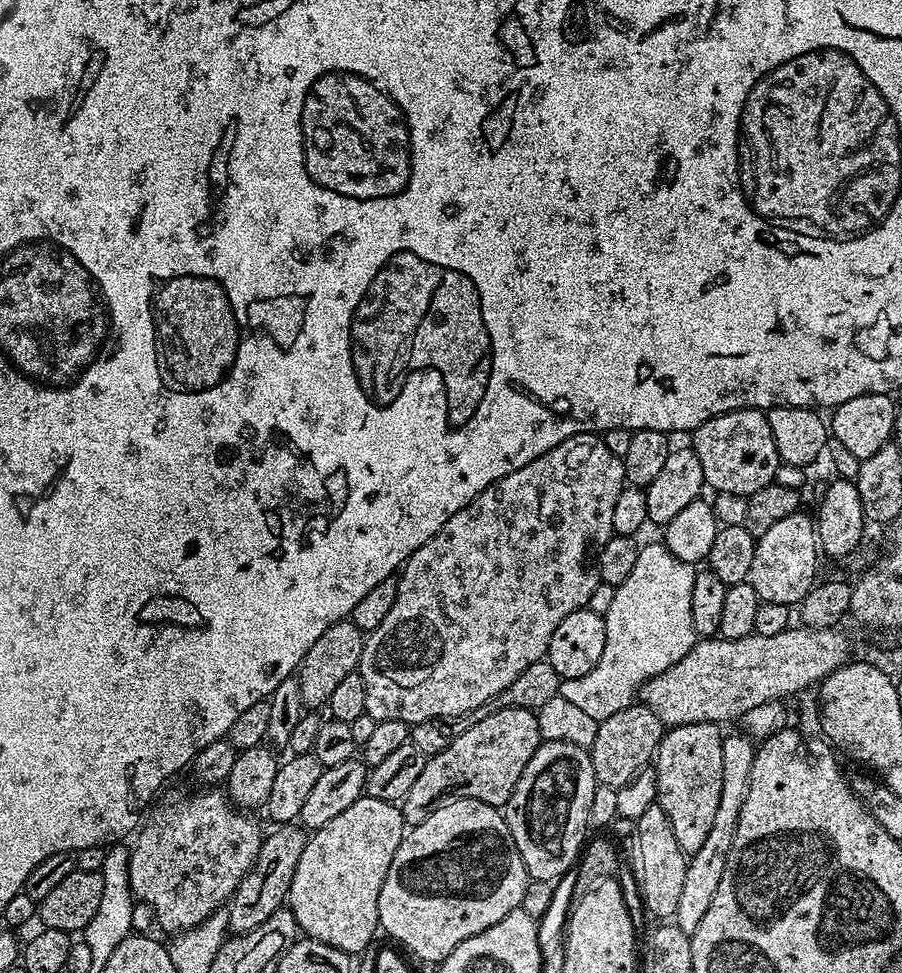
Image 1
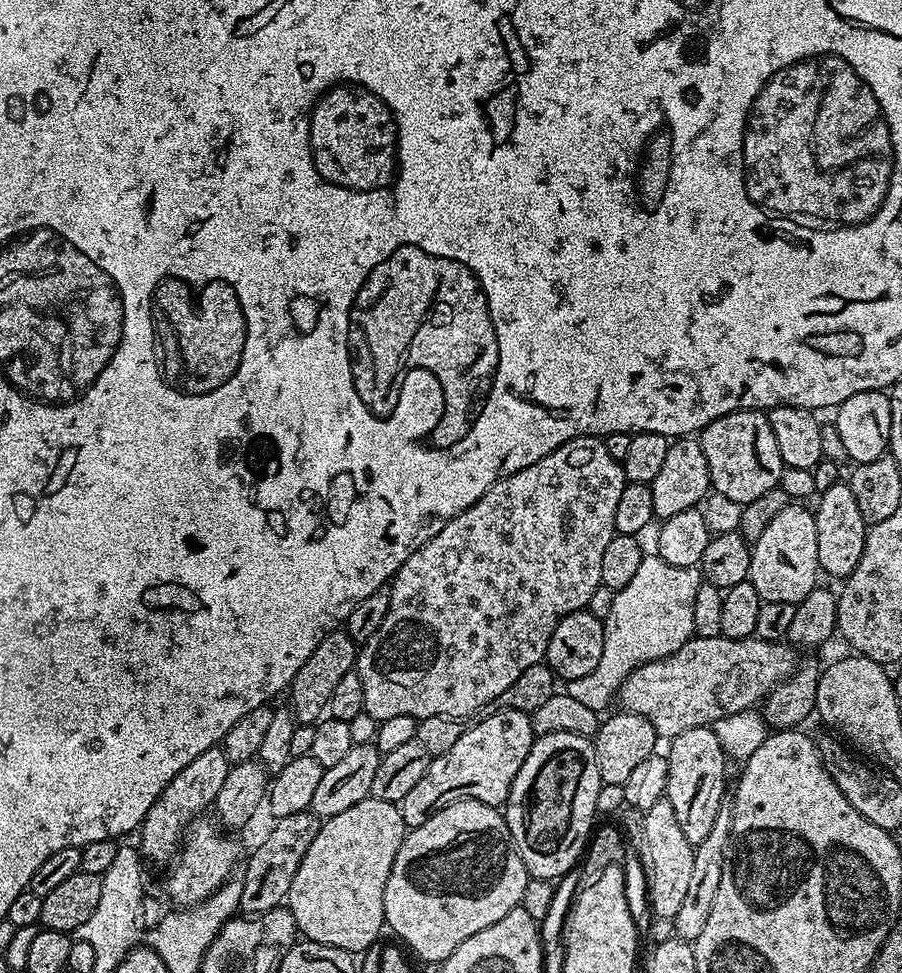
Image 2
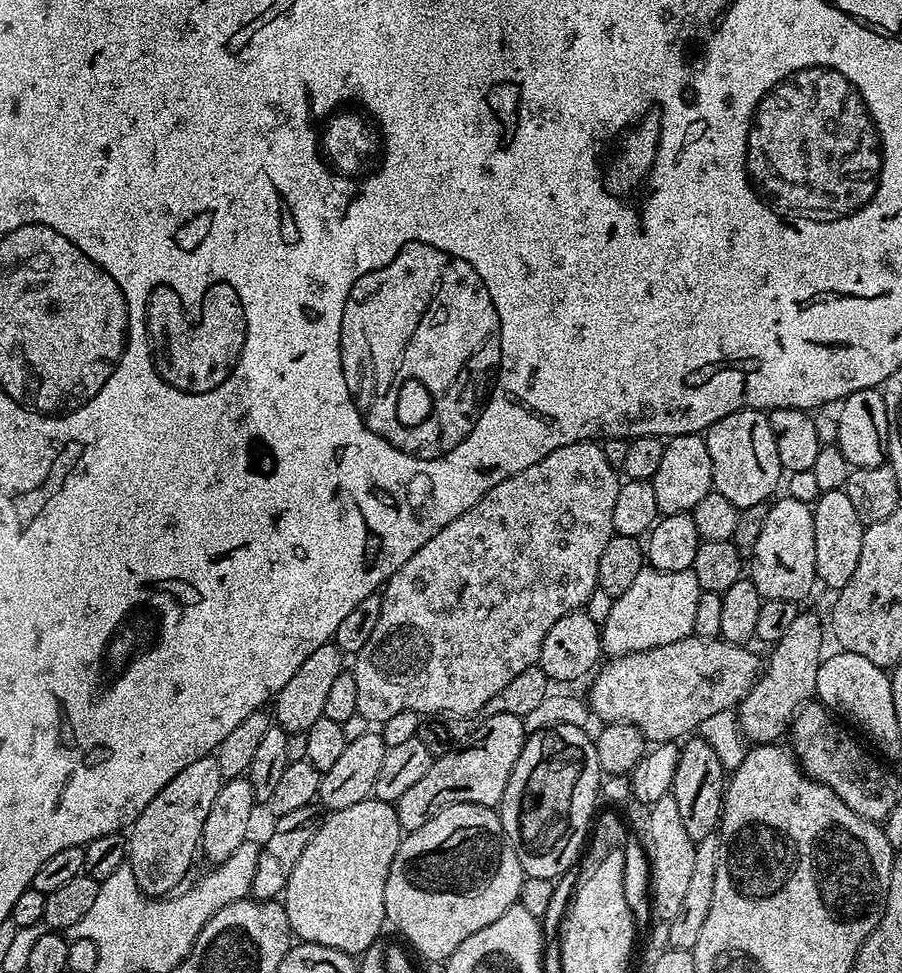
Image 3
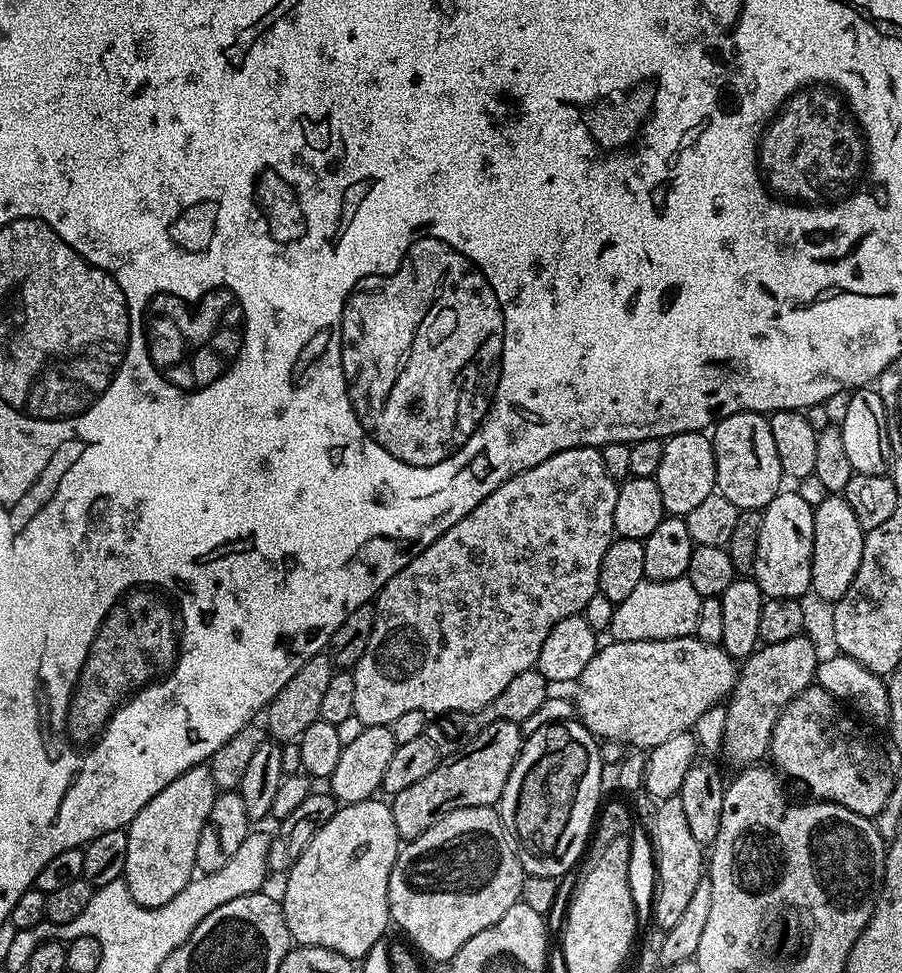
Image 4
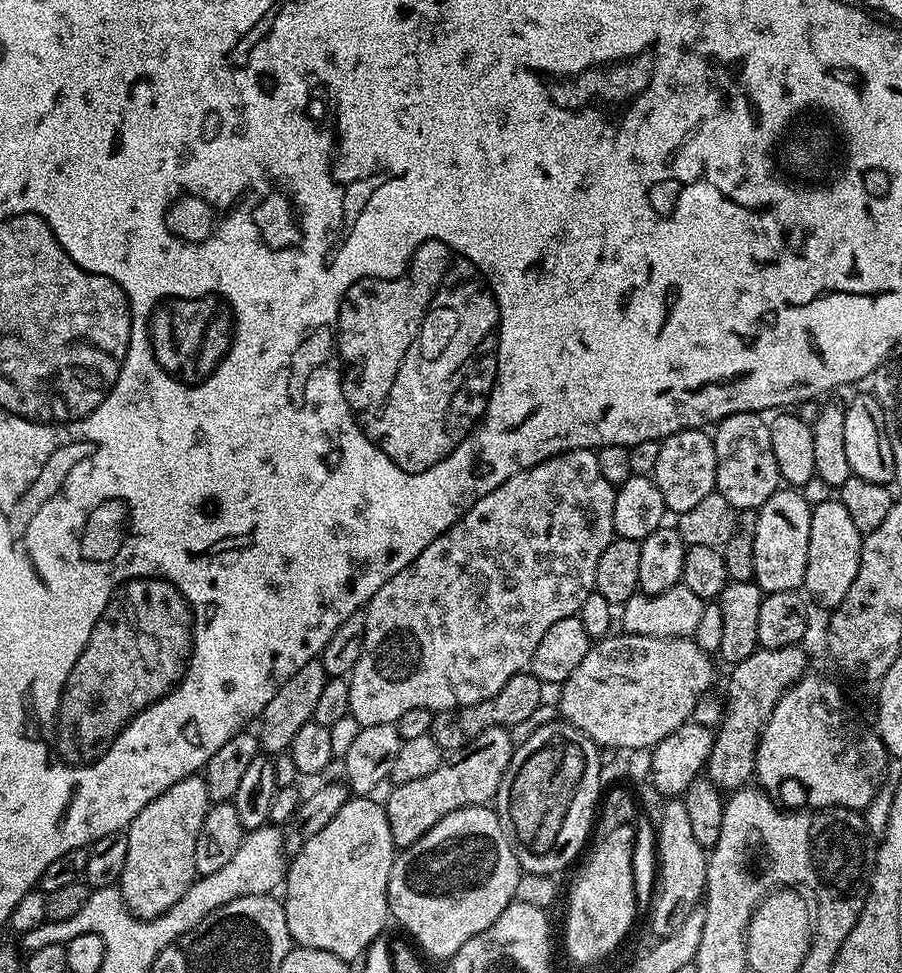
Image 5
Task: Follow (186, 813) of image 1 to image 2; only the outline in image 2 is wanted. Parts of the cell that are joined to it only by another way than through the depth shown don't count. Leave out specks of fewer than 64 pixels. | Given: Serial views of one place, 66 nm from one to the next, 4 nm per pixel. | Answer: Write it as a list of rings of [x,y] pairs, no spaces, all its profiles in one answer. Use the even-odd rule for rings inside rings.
[[[196,822],[189,827],[174,863],[167,869],[167,871],[169,870],[168,896],[176,903],[173,905],[201,904],[206,898],[215,894],[235,873],[232,871],[235,870],[236,859],[240,856],[239,842],[223,836],[223,834],[228,834],[221,831],[215,823],[212,823],[213,825],[204,823]]]

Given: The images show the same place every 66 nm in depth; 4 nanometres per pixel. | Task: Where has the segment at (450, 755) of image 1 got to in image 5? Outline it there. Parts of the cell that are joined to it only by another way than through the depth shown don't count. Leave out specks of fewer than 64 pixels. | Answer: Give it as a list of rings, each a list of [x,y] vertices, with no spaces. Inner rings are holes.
[[[491,728],[468,744],[463,755],[456,758],[461,760],[440,764],[438,770],[434,770],[434,774],[426,774],[426,778],[414,778],[414,782],[395,785],[384,804],[384,813],[390,822],[390,834],[397,849],[403,850],[418,842],[422,834],[456,808],[475,809],[495,801],[502,774],[506,774],[506,766],[510,766],[513,751],[509,729]]]

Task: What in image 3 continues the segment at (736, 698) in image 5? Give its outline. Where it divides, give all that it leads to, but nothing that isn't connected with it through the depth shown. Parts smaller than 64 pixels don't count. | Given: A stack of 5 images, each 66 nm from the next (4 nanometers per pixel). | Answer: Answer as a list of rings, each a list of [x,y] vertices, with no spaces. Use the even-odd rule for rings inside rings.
[[[800,610],[790,625],[790,631],[777,644],[771,645],[769,652],[772,653],[768,660],[766,656],[766,663],[756,677],[754,686],[738,705],[740,730],[745,741],[753,745],[777,743],[783,737],[780,735],[783,732],[785,735],[791,729],[796,713],[815,697],[818,666],[825,651],[824,632],[826,636],[825,621],[824,624],[820,621],[818,613]]]

